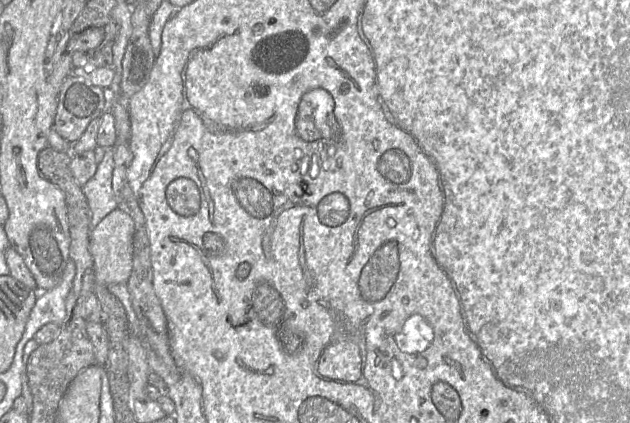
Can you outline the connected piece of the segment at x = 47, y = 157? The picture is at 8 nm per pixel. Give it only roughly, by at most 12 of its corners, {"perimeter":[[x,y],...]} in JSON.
{"perimeter":[[47,146],[38,155],[40,174],[65,195],[67,208],[89,212],[71,172],[71,152]]}

